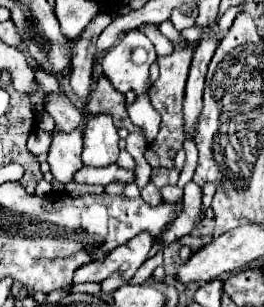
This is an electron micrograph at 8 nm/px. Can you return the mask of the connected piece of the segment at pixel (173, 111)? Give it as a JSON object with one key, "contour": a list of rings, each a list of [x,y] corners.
{"contour":[[[174,47],[172,57],[160,57],[158,65],[160,65],[160,77],[158,81],[150,87],[148,95],[150,95],[150,103],[152,107],[160,113],[162,123],[160,123],[160,133],[158,137],[148,145],[146,149],[146,161],[150,163],[152,169],[174,169],[174,161],[168,157],[168,149],[182,149],[182,141],[184,141],[184,115],[182,115],[182,101],[184,101],[184,85],[186,85],[186,77],[188,77],[188,67],[192,61],[192,47],[184,49],[184,47]]]}

